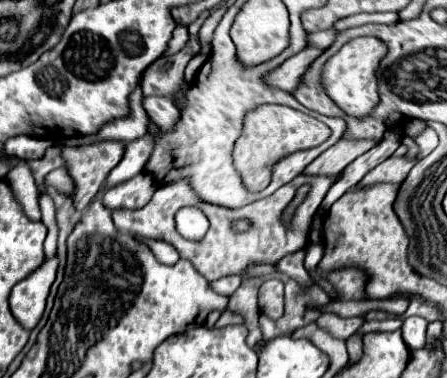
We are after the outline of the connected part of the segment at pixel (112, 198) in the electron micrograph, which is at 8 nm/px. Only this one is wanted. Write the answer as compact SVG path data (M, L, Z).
M141 172L133 176L133 180L125 180L125 184L109 188L107 194L103 196L103 204L109 210L119 210L119 208L139 210L151 200L153 192L155 192L153 178L149 178L147 172Z

